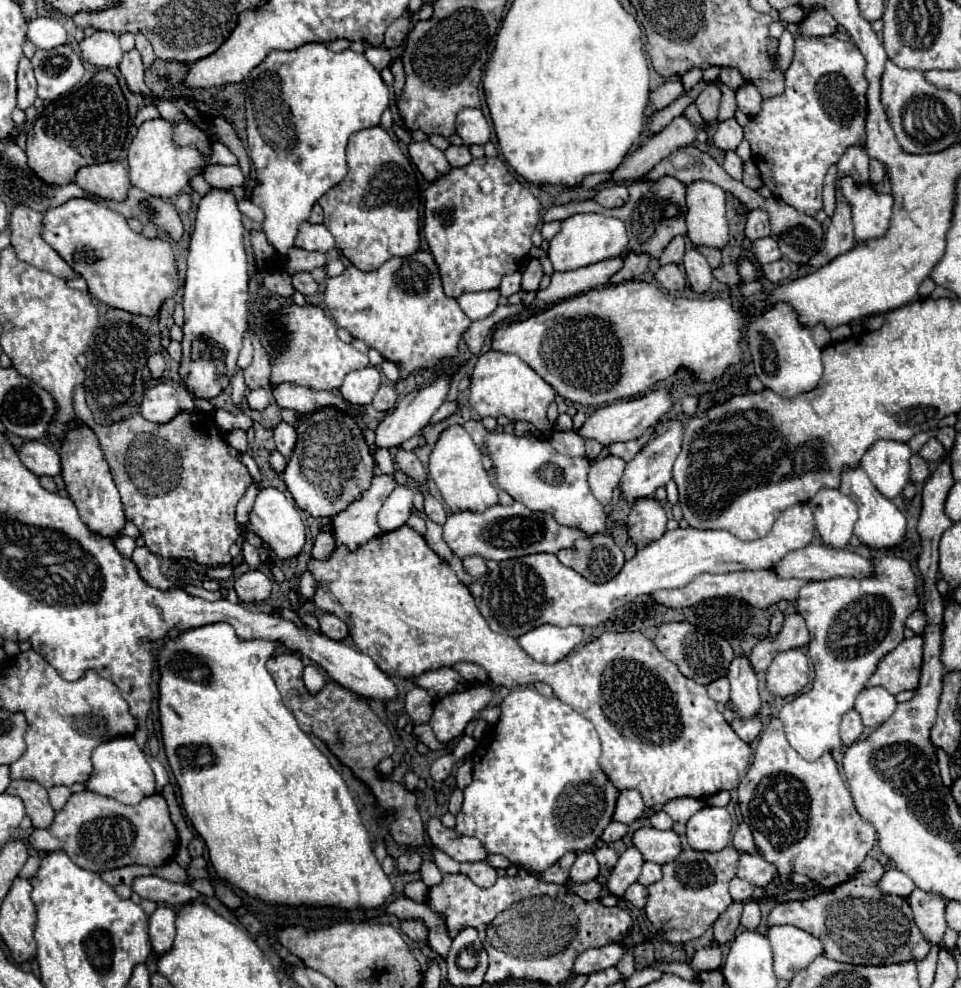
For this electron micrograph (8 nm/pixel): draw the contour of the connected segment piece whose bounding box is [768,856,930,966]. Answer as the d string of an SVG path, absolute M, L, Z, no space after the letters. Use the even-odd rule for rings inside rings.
M866 856L858 872L836 886L834 890L818 892L806 900L790 900L778 904L770 916L768 926L796 926L822 940L824 950L830 954L830 960L846 964L864 964L864 966L882 966L882 964L902 964L908 960L924 960L930 952L930 942L922 936L920 928L914 922L910 904L892 894L884 894L878 888L878 880L884 874L884 866ZM880 894L882 894L882 912L880 912Z

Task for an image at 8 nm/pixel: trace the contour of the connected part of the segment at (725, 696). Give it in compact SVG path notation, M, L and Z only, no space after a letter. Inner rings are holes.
M722 676L714 682L708 684L708 694L712 700L716 702L722 702L722 704L728 704L730 702L730 682L728 682L728 676Z

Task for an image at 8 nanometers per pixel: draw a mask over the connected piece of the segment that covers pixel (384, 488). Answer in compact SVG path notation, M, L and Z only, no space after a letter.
M376 474L370 488L362 492L362 496L354 500L346 510L334 516L332 526L336 544L360 546L362 542L378 536L382 530L378 530L376 514L396 486L398 480L394 474Z

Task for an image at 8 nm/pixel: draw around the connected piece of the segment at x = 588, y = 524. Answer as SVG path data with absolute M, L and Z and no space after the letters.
M468 420L464 424L466 432L478 442L486 442L492 462L496 466L496 482L502 490L506 490L514 500L522 502L534 512L552 514L554 520L562 526L578 528L588 536L596 532L608 532L608 516L604 506L594 498L588 486L588 458L572 458L556 452L546 440L538 438L516 438L514 434L490 434L478 430L474 434L474 426L482 426L482 422Z

